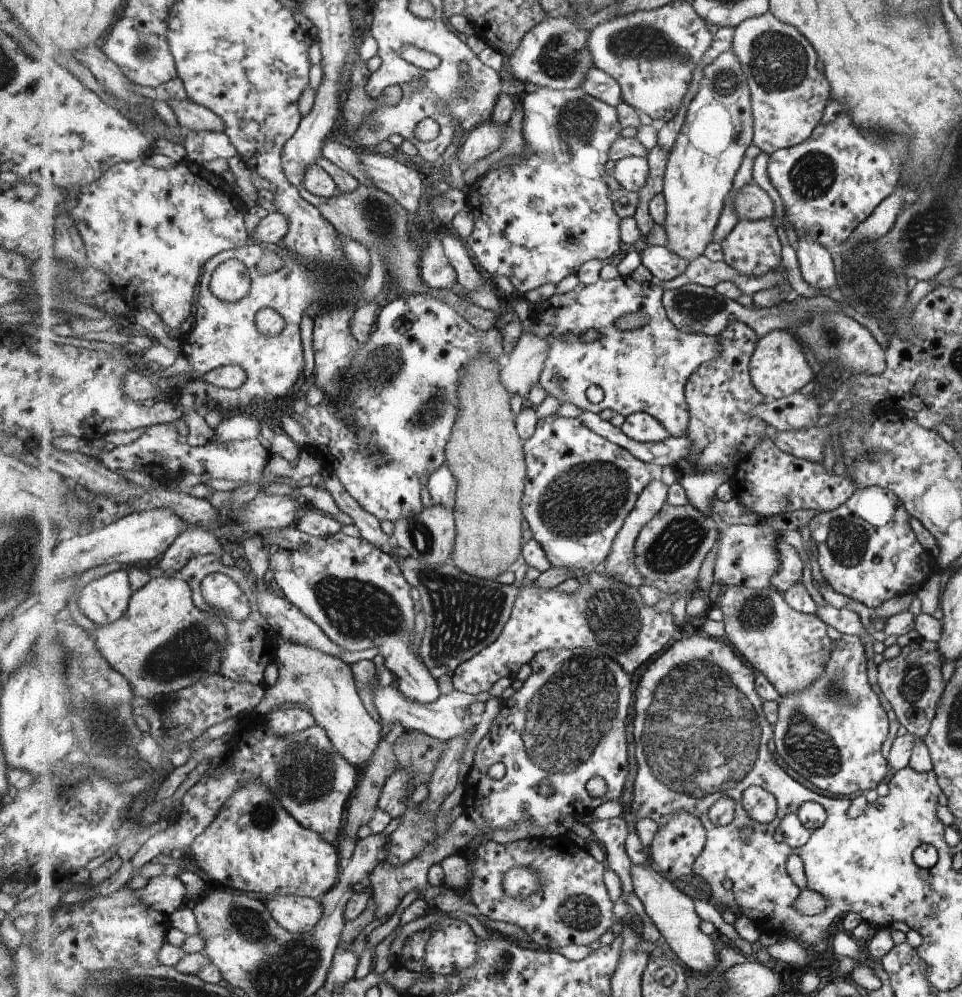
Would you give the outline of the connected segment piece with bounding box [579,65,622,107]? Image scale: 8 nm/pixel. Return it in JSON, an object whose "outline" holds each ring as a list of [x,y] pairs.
{"outline":[[[596,65],[589,70],[585,82],[579,86],[583,88],[587,94],[595,96],[612,106],[621,104],[622,89],[619,82],[601,68]]]}

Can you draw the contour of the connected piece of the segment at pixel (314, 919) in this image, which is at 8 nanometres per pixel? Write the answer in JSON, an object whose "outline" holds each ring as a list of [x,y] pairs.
{"outline":[[[276,896],[266,906],[281,926],[297,934],[311,932],[325,912],[321,900],[312,897]]]}

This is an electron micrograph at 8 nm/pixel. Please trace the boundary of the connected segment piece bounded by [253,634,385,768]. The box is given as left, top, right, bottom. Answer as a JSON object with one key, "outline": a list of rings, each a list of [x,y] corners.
{"outline":[[[278,634],[275,644],[273,664],[277,669],[277,679],[272,687],[267,687],[263,700],[254,710],[262,716],[280,706],[299,705],[312,712],[317,725],[328,732],[336,750],[352,764],[361,768],[375,756],[379,742],[385,738],[381,726],[361,702],[359,689],[355,688],[353,668],[341,658],[325,654],[313,646],[301,642],[291,642],[283,634]]]}

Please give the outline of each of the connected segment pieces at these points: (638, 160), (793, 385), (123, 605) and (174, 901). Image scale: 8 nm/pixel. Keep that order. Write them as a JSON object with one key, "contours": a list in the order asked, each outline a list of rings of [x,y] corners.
{"contours":[[[[631,156],[616,162],[613,176],[622,189],[639,193],[649,181],[649,172],[647,158]]],[[[775,330],[760,338],[750,363],[753,386],[767,399],[784,399],[812,382],[817,365],[792,331]]],[[[124,567],[89,582],[77,600],[87,618],[106,626],[125,616],[133,594],[129,572]]],[[[165,876],[148,880],[144,888],[137,891],[141,902],[158,912],[173,915],[187,902],[188,893],[179,876]]]]}

